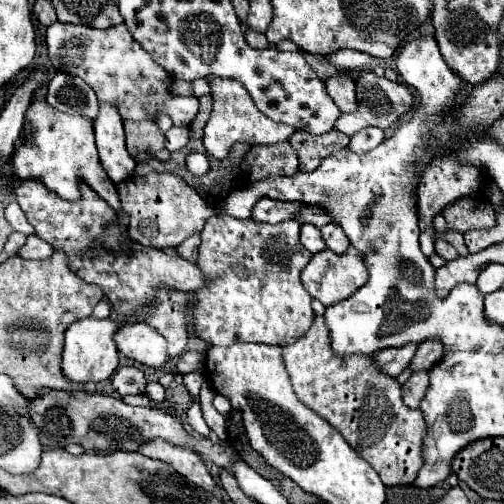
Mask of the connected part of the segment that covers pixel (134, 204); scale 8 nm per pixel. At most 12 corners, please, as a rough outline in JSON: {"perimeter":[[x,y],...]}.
{"perimeter":[[179,175],[117,185],[129,235],[169,249],[215,209]]}

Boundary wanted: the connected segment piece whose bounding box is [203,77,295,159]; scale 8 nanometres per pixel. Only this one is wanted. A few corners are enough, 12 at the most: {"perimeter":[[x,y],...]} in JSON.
{"perimeter":[[209,77],[205,151],[275,145],[295,129],[273,123],[233,81]]}

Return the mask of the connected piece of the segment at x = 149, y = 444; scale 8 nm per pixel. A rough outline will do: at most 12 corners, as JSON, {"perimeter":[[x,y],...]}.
{"perimeter":[[145,441],[137,451],[169,463],[205,491],[215,489],[205,461],[195,451]]}

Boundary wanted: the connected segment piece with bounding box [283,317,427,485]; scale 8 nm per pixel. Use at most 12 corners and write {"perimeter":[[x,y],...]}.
{"perimeter":[[323,317],[283,361],[297,397],[385,485],[421,469],[423,413]]}

